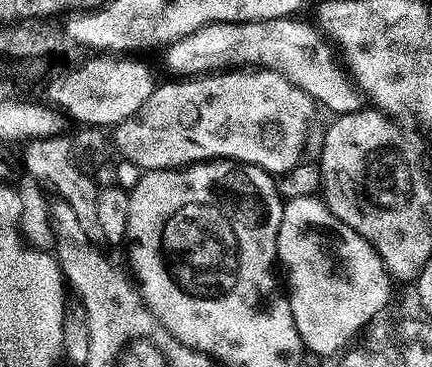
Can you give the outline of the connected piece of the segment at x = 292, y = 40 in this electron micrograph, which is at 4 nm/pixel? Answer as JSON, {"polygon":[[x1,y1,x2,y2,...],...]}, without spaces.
{"polygon":[[302,18,251,21,249,23,214,23,189,33,165,47,167,67,175,77,190,77,218,73,228,69,262,69,281,73,297,89,309,93,320,108,332,111,332,116,362,111,365,95,355,86,345,70,330,39,314,22,302,23]]}

